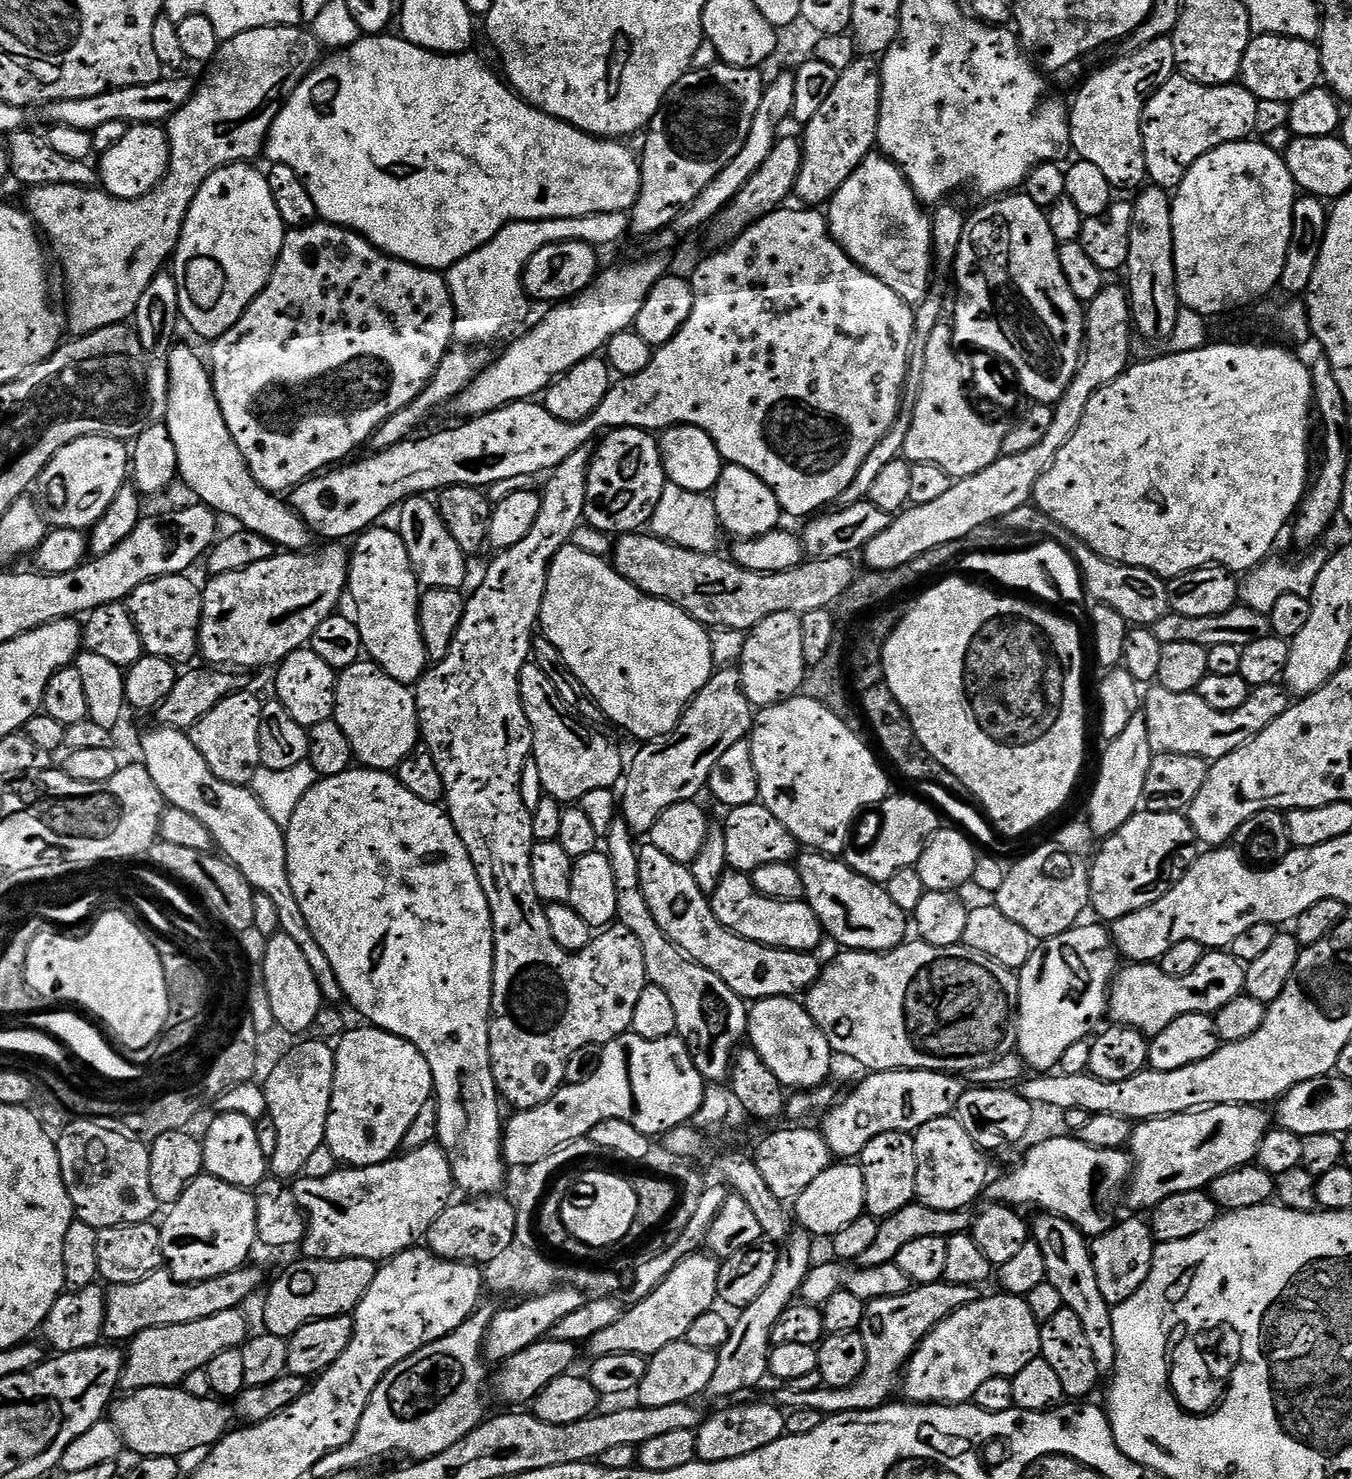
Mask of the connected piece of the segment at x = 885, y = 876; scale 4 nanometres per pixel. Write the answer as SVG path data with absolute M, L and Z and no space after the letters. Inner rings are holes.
M889 795L878 808L880 833L877 834L872 848L859 852L855 846L849 847L846 852L848 865L858 874L882 885L887 885L888 880L894 878L894 874L898 874L898 870L916 865L918 858L922 858L922 850L926 850L928 839L942 826L941 813L931 803L929 804L916 796Z

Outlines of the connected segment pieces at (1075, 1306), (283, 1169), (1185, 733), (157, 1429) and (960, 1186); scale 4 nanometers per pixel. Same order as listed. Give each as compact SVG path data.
M1047 1214L1037 1215L1037 1220L1034 1219L1030 1224L1030 1236L1031 1239L1035 1240L1036 1244L1042 1250L1042 1258L1046 1258L1046 1270L1048 1275L1046 1277L1047 1283L1052 1284L1058 1289L1058 1294L1062 1294L1062 1302L1064 1303L1065 1308L1074 1310L1074 1314L1078 1314L1078 1319L1082 1322L1082 1330L1086 1334L1086 1339L1090 1350L1094 1350L1094 1362L1098 1366L1098 1370L1101 1374L1111 1374L1116 1365L1116 1347L1114 1346L1114 1322L1112 1321L1112 1309L1113 1305L1110 1305L1106 1302L1106 1298L1102 1298L1102 1290L1098 1286L1098 1278L1094 1275L1094 1262L1092 1261L1092 1250L1089 1244L1089 1241L1086 1239L1084 1233L1078 1231L1066 1218L1061 1216L1049 1216Z
M315 1039L304 1040L297 1048L290 1049L273 1066L268 1081L262 1084L268 1103L267 1116L278 1130L278 1147L270 1158L270 1172L276 1178L299 1177L313 1150L326 1143L324 1135L334 1086L336 1054L331 1043Z
M1279 683L1251 689L1246 702L1242 702L1238 710L1229 712L1219 712L1214 710L1214 706L1206 706L1195 692L1174 694L1174 690L1152 686L1143 693L1142 714L1146 718L1146 731L1150 733L1150 750L1154 754L1194 754L1211 762L1226 758L1226 754L1262 734L1274 718L1287 710L1289 703L1289 693Z
M180 1386L143 1388L113 1399L110 1405L110 1419L129 1453L137 1452L135 1455L140 1458L184 1458L187 1452L192 1452L195 1448L211 1449L212 1445L228 1435L233 1427L234 1412L229 1405L227 1408L224 1404L227 1403L216 1398L194 1398L186 1394Z
M955 1115L939 1116L914 1133L914 1154L918 1157L916 1200L934 1210L967 1209L985 1195L990 1183L985 1153L966 1134Z

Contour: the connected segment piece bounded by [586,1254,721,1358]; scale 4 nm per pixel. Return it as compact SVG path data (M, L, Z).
M711 1254L687 1256L658 1286L658 1290L647 1293L632 1309L621 1311L618 1322L598 1330L586 1341L589 1357L606 1354L638 1354L651 1358L662 1346L670 1346L674 1342L685 1339L690 1325L702 1314L713 1311L718 1300L718 1274L721 1261Z

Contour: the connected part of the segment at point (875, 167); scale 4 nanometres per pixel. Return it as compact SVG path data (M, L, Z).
M883 154L865 158L828 201L826 219L838 246L862 270L874 274L878 282L886 282L898 298L915 306L930 295L934 269L932 217L893 160Z

